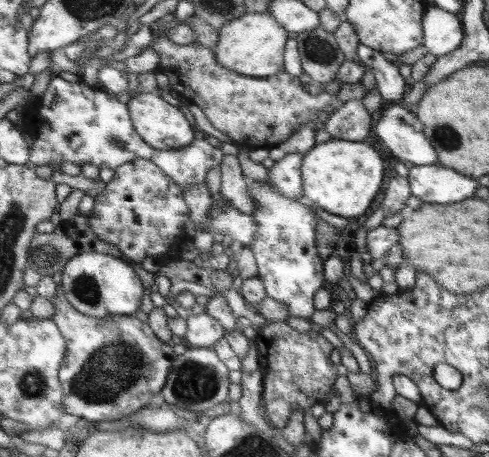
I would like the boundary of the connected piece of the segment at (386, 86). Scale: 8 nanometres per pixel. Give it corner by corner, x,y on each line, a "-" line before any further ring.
362,43
358,46
357,53
358,60
370,66
382,100
394,103
402,100
408,93
409,86
405,83
398,67
384,58
382,52

